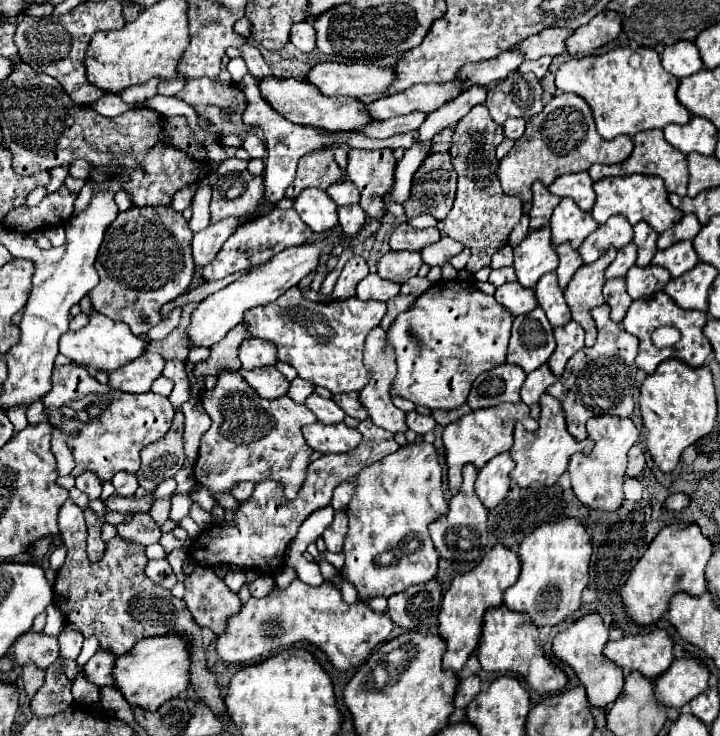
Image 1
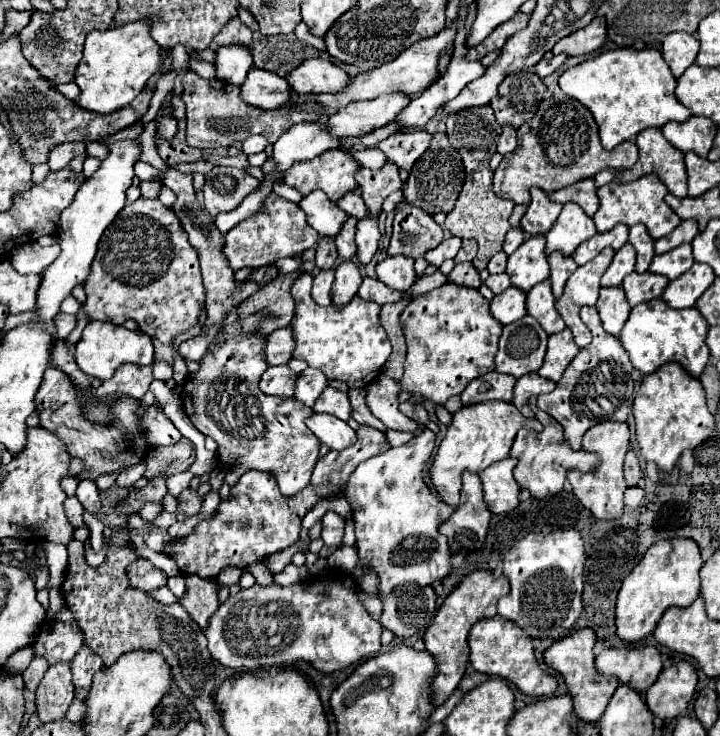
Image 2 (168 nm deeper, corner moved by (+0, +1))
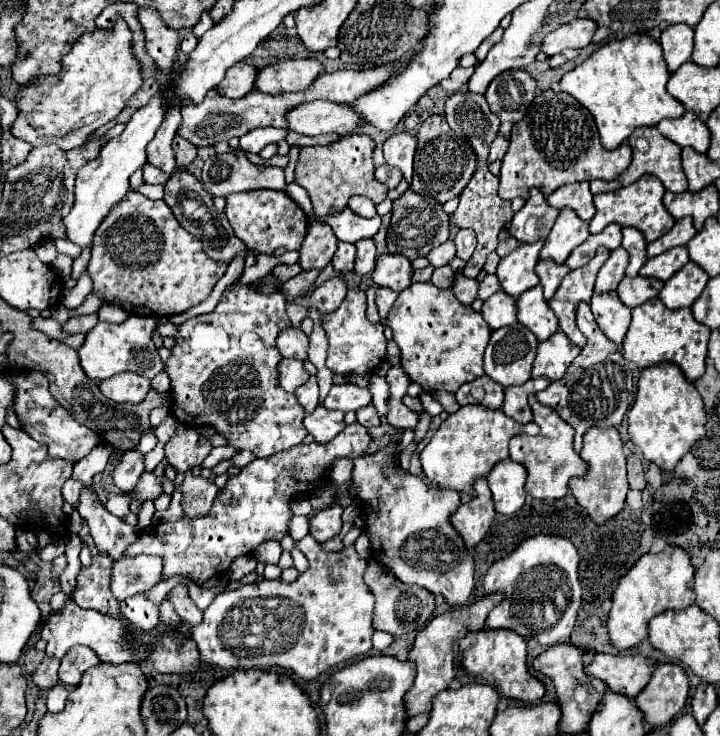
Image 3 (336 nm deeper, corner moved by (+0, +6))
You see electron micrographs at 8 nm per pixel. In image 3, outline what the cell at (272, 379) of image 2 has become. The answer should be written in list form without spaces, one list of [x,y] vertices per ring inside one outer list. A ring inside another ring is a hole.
[[[284,358],[284,360],[280,362],[278,370],[280,370],[280,376],[278,376],[280,388],[286,390],[286,392],[294,392],[298,386],[306,384],[306,380],[310,378],[310,374],[304,370],[302,362],[298,362],[298,360]]]

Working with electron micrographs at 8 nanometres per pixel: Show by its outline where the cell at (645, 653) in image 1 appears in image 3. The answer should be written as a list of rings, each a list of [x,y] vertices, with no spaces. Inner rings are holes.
[[[596,654],[584,668],[586,676],[602,680],[612,692],[636,698],[650,680],[650,668],[644,656],[632,654]]]

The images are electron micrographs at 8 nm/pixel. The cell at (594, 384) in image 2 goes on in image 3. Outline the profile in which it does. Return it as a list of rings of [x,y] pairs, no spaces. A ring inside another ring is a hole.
[[[586,302],[578,304],[576,326],[586,336],[588,344],[574,358],[574,362],[566,370],[564,378],[552,382],[546,390],[538,392],[536,398],[538,398],[538,402],[552,406],[560,414],[560,418],[576,430],[574,450],[580,452],[582,436],[588,428],[592,428],[592,426],[618,428],[620,426],[624,414],[630,408],[630,394],[632,394],[634,382],[632,382],[632,370],[628,368],[620,348],[600,332],[600,328],[594,322],[594,316],[590,312],[590,306]]]

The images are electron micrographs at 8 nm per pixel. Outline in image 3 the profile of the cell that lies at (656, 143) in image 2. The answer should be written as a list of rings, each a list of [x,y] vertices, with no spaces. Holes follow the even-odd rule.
[[[646,126],[636,128],[634,134],[628,138],[628,144],[630,144],[632,150],[634,150],[634,160],[632,160],[632,164],[628,166],[628,170],[622,172],[616,180],[610,180],[610,182],[604,182],[604,180],[594,180],[594,182],[590,182],[590,192],[592,192],[592,194],[612,192],[612,190],[616,190],[616,188],[628,186],[628,184],[636,182],[636,180],[638,180],[640,176],[644,176],[644,174],[652,174],[652,176],[660,178],[660,182],[664,184],[664,188],[670,190],[670,192],[684,192],[684,190],[686,190],[688,184],[686,184],[686,176],[684,176],[682,162],[680,162],[680,152],[682,152],[682,148],[676,146],[674,142],[670,142],[668,138],[664,138],[664,136],[658,132],[658,128],[654,128],[654,126],[650,126],[650,128],[646,128]],[[638,138],[646,138],[646,140],[648,140],[650,148],[648,148],[646,152],[640,152],[640,150],[636,148],[636,140],[638,140]]]

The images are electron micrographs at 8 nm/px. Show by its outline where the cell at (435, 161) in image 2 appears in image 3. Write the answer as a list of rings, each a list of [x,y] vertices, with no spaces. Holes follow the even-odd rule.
[[[430,116],[426,118],[420,128],[416,130],[418,146],[416,146],[416,156],[414,156],[414,180],[410,188],[422,196],[436,198],[438,202],[452,200],[458,196],[466,184],[470,182],[474,170],[476,170],[476,152],[468,150],[470,144],[468,140],[460,138],[454,134],[454,130],[448,126],[444,116]]]

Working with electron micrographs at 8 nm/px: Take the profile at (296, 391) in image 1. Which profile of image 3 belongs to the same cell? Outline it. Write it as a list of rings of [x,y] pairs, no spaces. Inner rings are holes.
[[[310,376],[310,380],[304,386],[300,386],[294,394],[296,394],[296,400],[302,404],[306,414],[314,412],[314,408],[318,406],[318,382],[316,382],[316,376]]]

